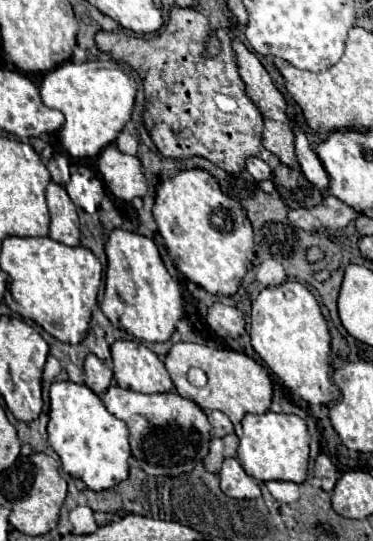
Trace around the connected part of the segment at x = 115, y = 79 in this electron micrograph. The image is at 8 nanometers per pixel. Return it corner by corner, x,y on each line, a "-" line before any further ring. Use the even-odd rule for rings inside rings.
95,60
83,64
65,62
47,72
41,84
43,104
65,114
65,124
59,130
59,140
73,158
93,158
107,144
115,142
117,134
131,120
135,92
137,82
133,74
123,70
115,60

